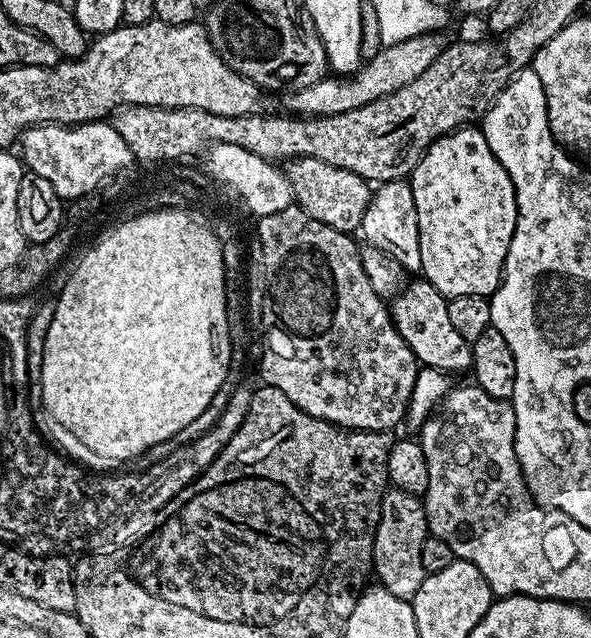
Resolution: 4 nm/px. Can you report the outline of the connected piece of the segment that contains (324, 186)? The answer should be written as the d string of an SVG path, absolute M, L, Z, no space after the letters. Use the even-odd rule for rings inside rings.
M302 156L300 160L288 161L287 177L296 207L311 214L311 218L340 232L353 234L360 229L361 219L369 205L371 188L359 174L319 162L319 158Z

